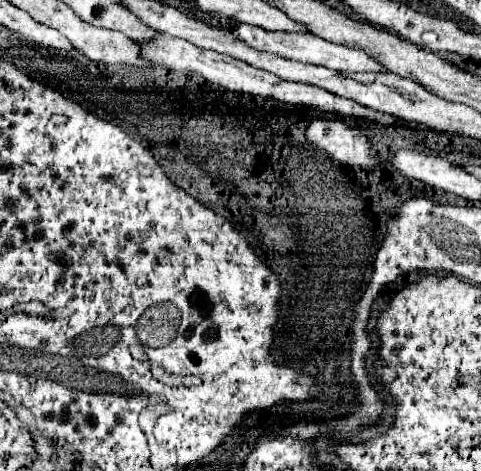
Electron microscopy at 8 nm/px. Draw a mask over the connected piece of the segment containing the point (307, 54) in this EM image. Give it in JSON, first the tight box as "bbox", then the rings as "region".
{"bbox":[237,24,387,72],"region":[[[237,24],[237,36],[247,42],[249,46],[263,50],[263,52],[273,52],[273,54],[281,54],[283,58],[289,60],[297,60],[297,62],[305,62],[305,64],[317,64],[317,66],[325,66],[329,70],[337,70],[337,72],[387,72],[377,60],[369,58],[369,54],[361,52],[361,50],[353,50],[349,46],[341,46],[341,44],[333,44],[327,42],[315,34],[289,34],[289,32],[269,32],[263,30],[259,26],[249,26],[249,24]]]}

